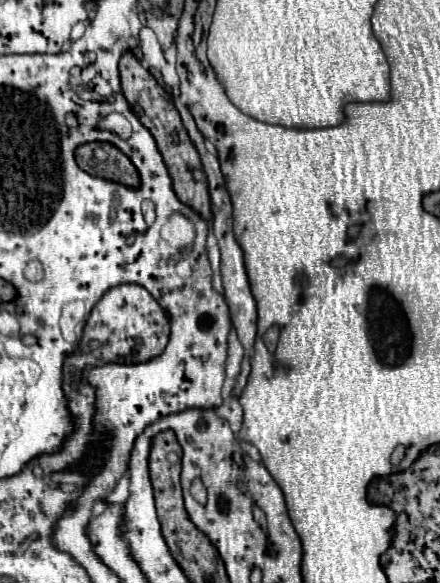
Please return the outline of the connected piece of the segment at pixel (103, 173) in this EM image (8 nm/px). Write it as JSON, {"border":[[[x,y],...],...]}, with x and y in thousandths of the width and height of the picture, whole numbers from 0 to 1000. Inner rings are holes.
{"border":[[[191,245],[173,256],[168,266],[177,286],[205,300],[268,310],[291,321],[314,321],[318,314],[300,276],[255,245]]]}

